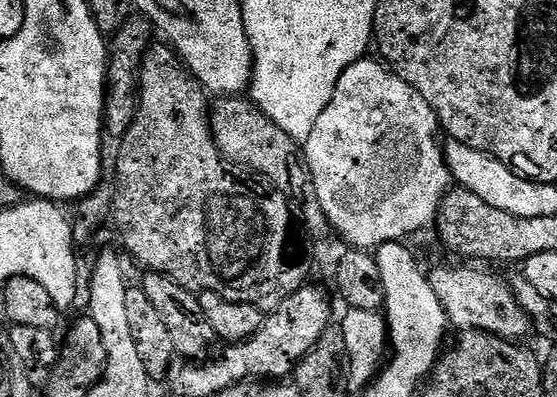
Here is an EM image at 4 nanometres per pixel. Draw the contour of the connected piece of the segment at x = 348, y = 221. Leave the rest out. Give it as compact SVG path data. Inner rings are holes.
M374 59L355 61L339 77L327 109L319 113L319 121L315 121L315 129L311 129L311 137L303 145L303 162L313 184L313 194L330 228L338 231L353 249L376 249L385 243L408 240L408 235L436 220L441 199L451 187L443 143L437 140L436 113L392 67Z

